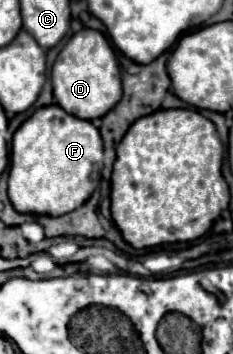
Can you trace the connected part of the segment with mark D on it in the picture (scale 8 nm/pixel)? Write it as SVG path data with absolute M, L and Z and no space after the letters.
M84 28L74 34L52 66L52 88L60 108L82 120L102 118L122 96L120 68L108 40L98 32Z

